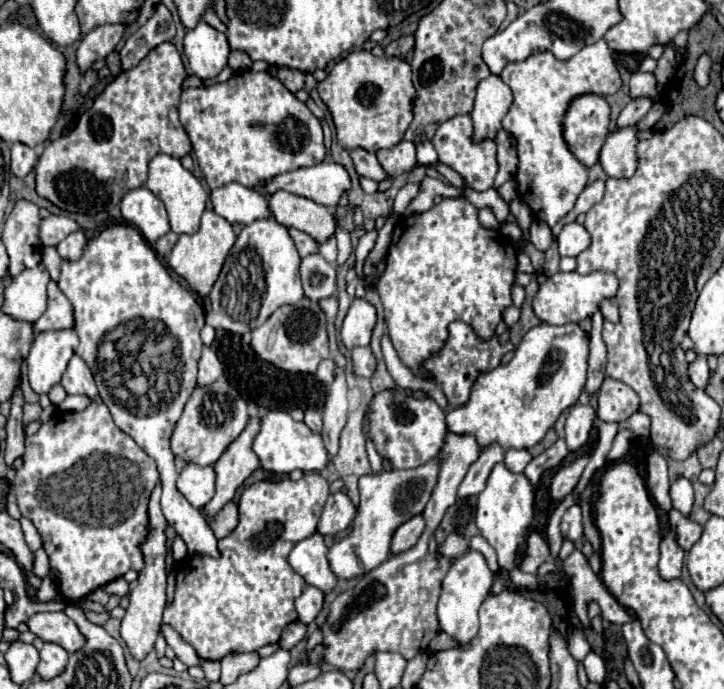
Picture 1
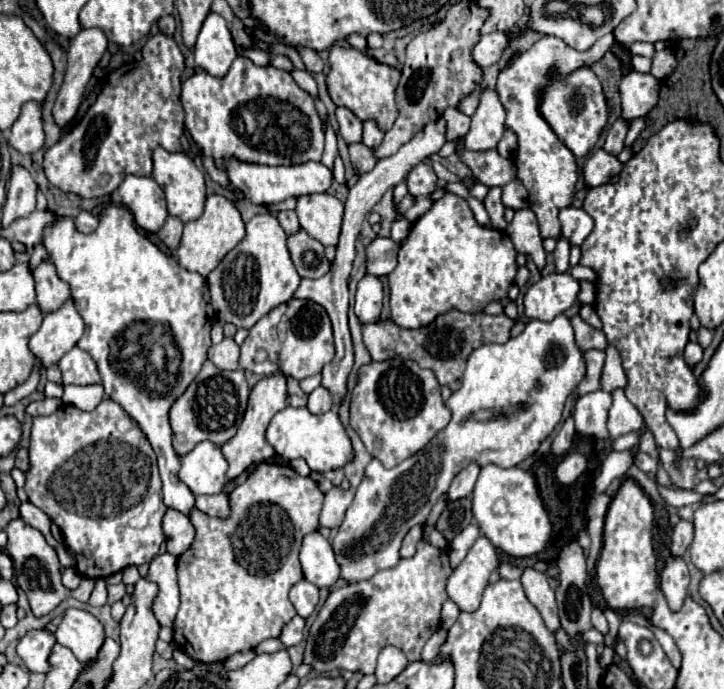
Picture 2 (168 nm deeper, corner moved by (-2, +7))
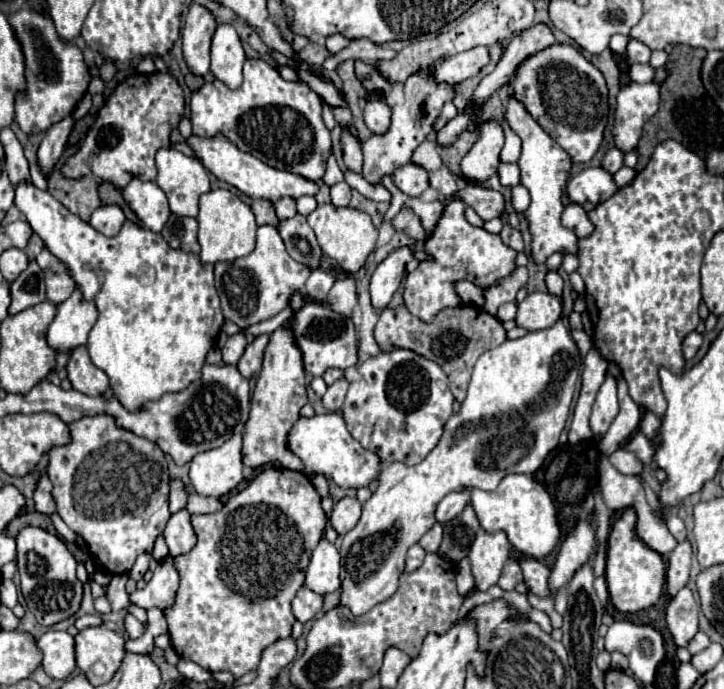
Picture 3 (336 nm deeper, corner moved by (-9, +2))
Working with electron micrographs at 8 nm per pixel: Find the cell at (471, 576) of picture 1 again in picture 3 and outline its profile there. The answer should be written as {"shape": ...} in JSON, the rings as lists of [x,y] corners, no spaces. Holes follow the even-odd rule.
{"shape":[[[483,530],[477,534],[469,552],[477,590],[489,590],[491,586],[497,584],[509,554],[511,554],[511,544],[507,540],[507,534],[503,532],[487,534]]]}

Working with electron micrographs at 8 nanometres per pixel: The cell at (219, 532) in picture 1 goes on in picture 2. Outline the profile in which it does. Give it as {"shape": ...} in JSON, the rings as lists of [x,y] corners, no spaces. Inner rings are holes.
{"shape":[[[226,493],[198,495],[196,497],[196,507],[210,517],[220,517],[220,519],[230,517],[230,501],[228,501]]]}

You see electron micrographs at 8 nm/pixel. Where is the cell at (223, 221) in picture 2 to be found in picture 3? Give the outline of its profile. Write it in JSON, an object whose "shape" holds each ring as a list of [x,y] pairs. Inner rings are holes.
{"shape":[[[227,188],[209,190],[199,200],[199,244],[201,244],[201,260],[205,264],[215,262],[231,262],[235,258],[247,256],[255,248],[255,230],[257,222],[251,208]]]}

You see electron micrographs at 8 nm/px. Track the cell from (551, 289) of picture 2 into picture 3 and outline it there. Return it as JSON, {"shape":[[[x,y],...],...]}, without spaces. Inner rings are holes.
{"shape":[[[533,292],[533,294],[527,294],[527,298],[521,304],[517,304],[515,322],[517,326],[529,332],[545,330],[559,320],[561,310],[563,310],[563,304],[557,296],[549,292]]]}

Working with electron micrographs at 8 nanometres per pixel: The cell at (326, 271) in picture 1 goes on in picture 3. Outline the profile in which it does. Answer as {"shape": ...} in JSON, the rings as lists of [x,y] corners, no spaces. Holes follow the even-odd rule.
{"shape":[[[295,214],[295,218],[281,220],[277,230],[293,260],[307,264],[313,270],[319,268],[319,260],[321,260],[323,252],[315,240],[315,232],[311,230],[311,226],[307,224],[307,218],[303,214]]]}

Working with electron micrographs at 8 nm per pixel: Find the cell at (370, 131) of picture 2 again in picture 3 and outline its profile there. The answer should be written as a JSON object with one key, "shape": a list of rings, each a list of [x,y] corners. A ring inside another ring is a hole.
{"shape":[[[369,100],[365,106],[365,124],[373,134],[387,132],[391,124],[391,108],[383,100]]]}

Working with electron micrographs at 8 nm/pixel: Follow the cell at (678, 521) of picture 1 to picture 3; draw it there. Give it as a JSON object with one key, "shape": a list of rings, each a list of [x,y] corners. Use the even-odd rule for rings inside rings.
{"shape":[[[685,540],[677,544],[677,548],[669,554],[667,560],[667,596],[673,598],[689,580],[691,566],[691,544]]]}

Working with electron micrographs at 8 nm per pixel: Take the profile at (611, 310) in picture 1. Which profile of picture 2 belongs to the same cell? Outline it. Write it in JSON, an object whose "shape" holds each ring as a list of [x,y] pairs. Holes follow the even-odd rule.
{"shape":[[[576,265],[576,267],[572,267],[572,271],[570,271],[576,279],[584,279],[584,281],[590,281],[590,283],[598,283],[598,273],[594,271],[594,269],[590,269],[590,267],[582,267],[582,265]]]}

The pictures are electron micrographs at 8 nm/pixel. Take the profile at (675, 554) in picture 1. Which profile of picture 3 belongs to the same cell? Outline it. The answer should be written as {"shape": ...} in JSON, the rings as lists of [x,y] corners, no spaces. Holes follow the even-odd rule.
{"shape":[[[689,588],[679,590],[679,594],[669,602],[665,620],[673,642],[679,648],[687,648],[691,638],[699,632],[699,604]]]}

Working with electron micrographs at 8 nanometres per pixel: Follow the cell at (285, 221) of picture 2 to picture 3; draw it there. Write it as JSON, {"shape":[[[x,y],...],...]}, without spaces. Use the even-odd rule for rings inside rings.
{"shape":[[[279,198],[279,202],[275,202],[275,212],[281,220],[285,218],[291,218],[297,214],[295,210],[295,200],[293,198]]]}

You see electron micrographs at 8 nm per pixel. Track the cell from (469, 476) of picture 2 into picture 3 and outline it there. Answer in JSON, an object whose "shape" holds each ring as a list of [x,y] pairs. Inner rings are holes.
{"shape":[[[451,492],[447,494],[435,512],[435,518],[439,524],[447,524],[449,520],[453,520],[455,516],[461,514],[461,510],[465,508],[465,504],[469,502],[469,492]]]}

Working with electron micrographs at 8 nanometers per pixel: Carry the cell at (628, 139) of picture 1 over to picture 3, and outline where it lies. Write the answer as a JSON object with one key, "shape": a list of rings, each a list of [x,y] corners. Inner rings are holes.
{"shape":[[[597,166],[597,168],[585,168],[579,174],[571,176],[565,192],[569,200],[575,204],[585,202],[599,204],[617,192],[617,184],[613,182],[613,176],[607,170]]]}

